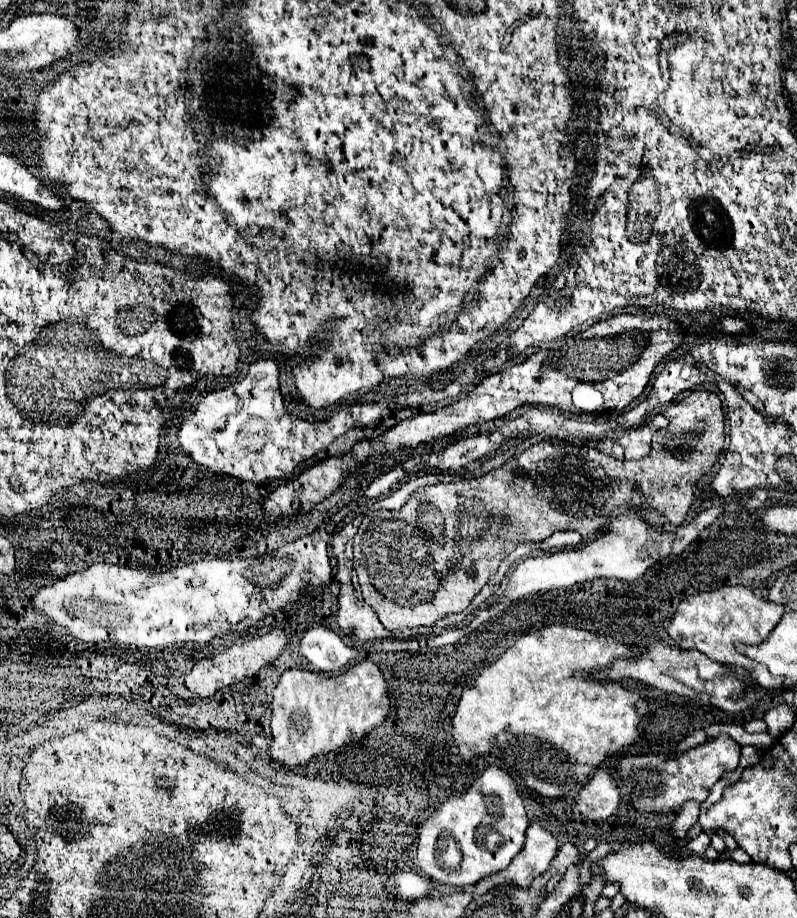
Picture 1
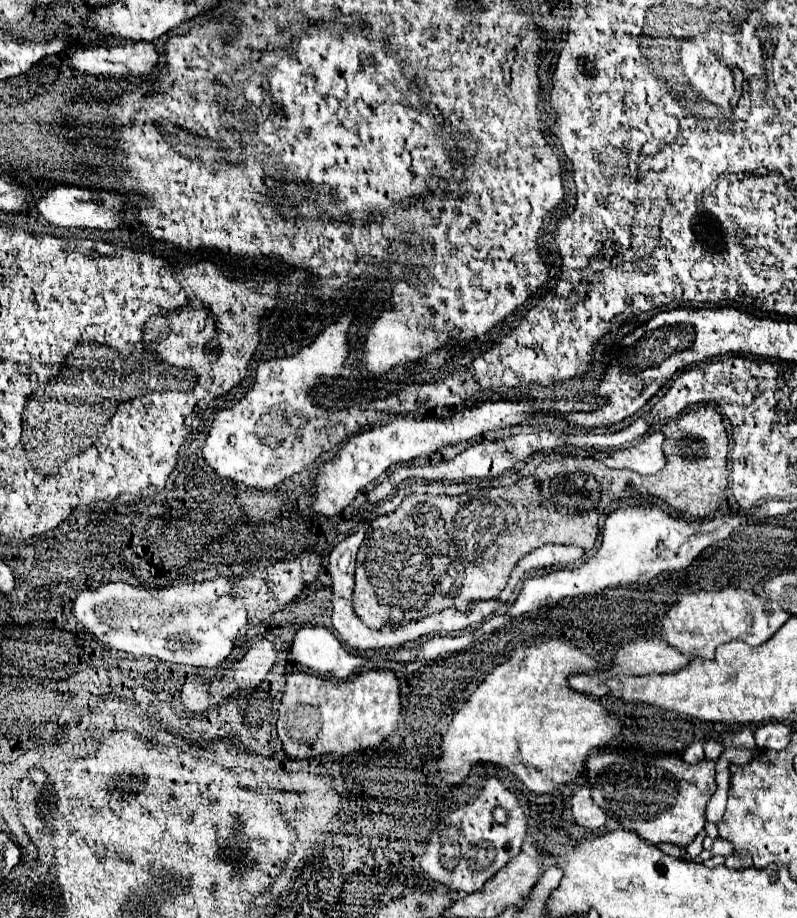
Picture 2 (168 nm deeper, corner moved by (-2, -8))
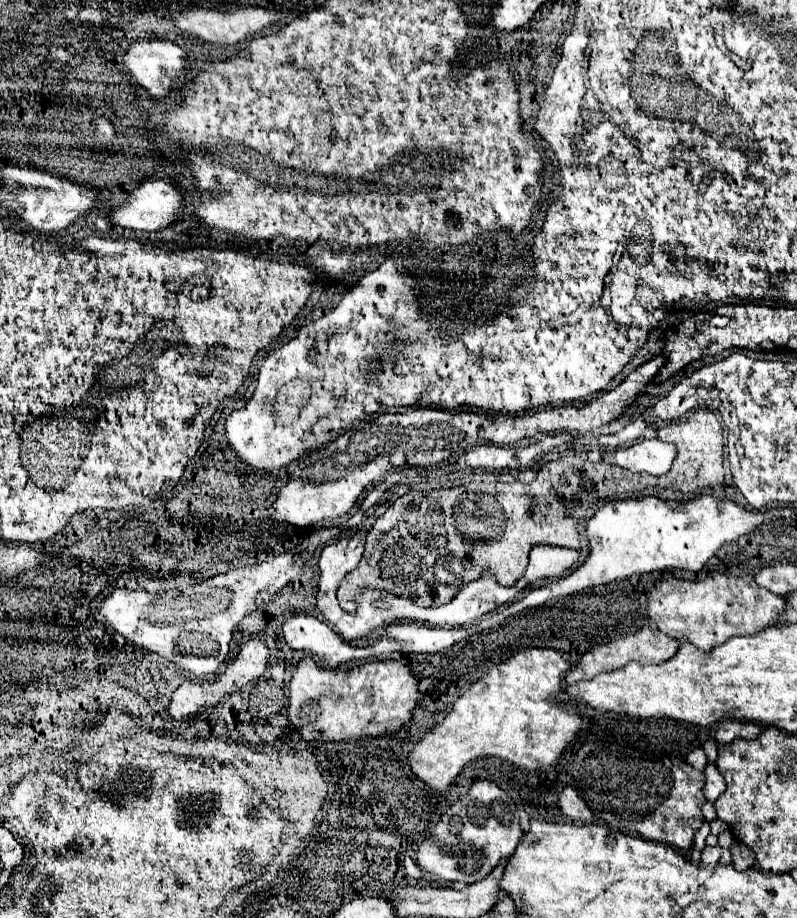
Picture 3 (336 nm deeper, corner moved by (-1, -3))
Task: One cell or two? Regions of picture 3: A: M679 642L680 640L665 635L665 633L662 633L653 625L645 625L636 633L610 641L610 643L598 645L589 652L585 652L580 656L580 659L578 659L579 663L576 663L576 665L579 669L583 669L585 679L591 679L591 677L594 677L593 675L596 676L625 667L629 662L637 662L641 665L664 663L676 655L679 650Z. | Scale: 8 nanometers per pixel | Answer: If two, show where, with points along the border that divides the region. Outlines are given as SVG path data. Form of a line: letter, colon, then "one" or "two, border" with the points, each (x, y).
A: one

